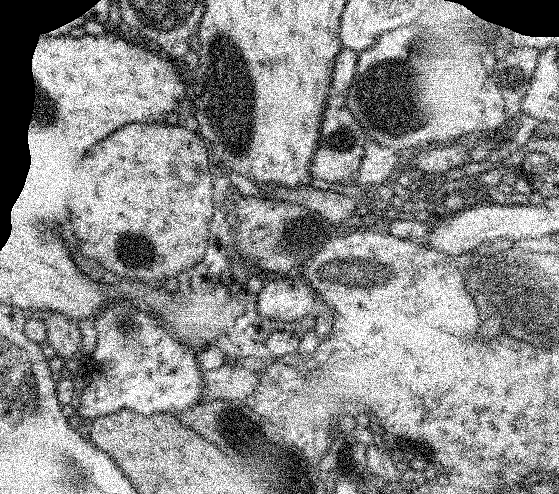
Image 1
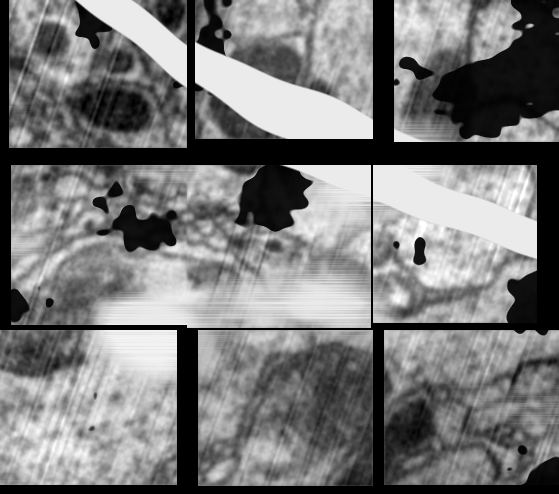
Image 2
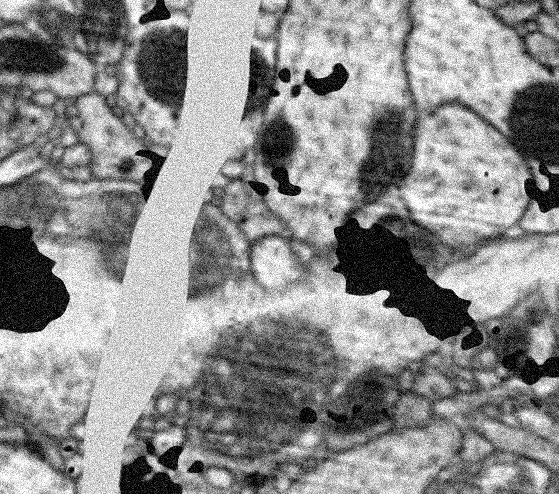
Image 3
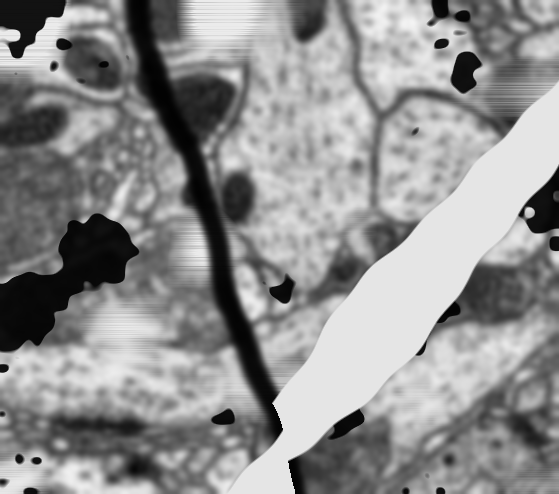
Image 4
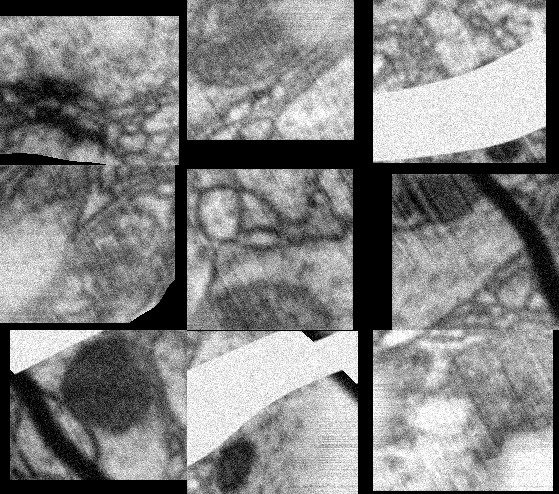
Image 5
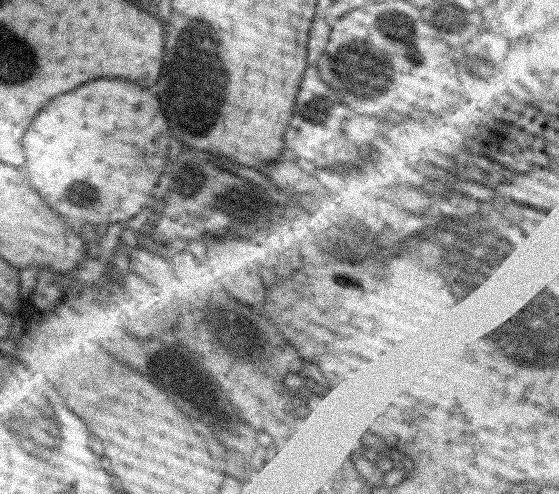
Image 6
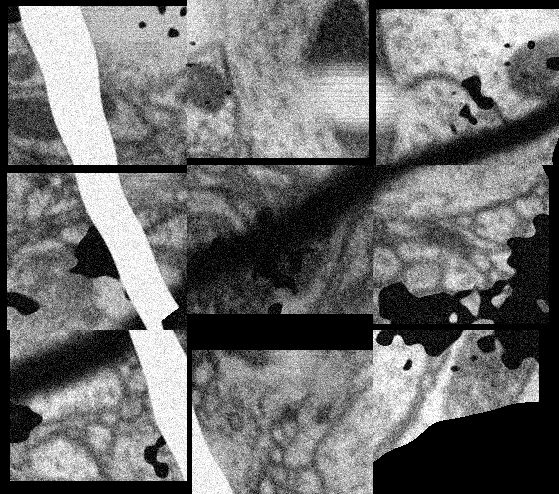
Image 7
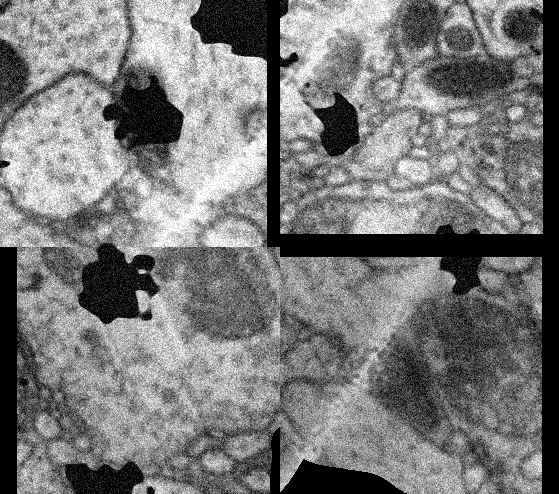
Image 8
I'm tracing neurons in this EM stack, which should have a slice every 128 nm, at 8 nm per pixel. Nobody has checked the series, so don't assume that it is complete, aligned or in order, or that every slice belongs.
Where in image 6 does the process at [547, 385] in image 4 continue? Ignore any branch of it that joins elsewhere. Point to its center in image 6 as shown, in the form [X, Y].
[0, 278]

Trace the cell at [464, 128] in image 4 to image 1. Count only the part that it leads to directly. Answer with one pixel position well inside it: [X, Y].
[140, 201]

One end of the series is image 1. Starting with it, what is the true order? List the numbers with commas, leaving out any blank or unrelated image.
1, 6, 7, 2, 8, 3, 5, 4

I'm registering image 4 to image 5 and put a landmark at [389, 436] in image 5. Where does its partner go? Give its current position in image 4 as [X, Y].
[86, 336]

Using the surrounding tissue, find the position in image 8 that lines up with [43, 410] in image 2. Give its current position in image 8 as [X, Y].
[195, 368]

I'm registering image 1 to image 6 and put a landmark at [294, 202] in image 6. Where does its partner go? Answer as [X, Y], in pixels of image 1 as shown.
[342, 231]

